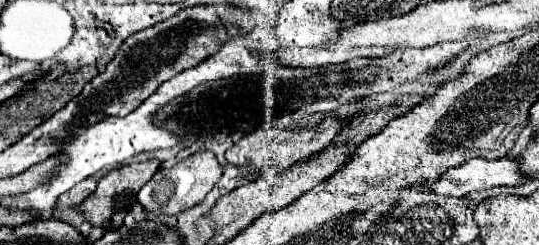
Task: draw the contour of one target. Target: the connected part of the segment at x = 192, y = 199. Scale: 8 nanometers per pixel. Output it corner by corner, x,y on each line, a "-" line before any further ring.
200,150
192,156
188,156
186,160
178,162
172,168
160,168
150,182
138,192
138,202
146,208
146,210
154,210
156,214
178,214
194,204
198,204
200,200
204,200
204,196
214,188
214,184
222,178
224,168
220,166
220,162
216,160
216,156
210,150

